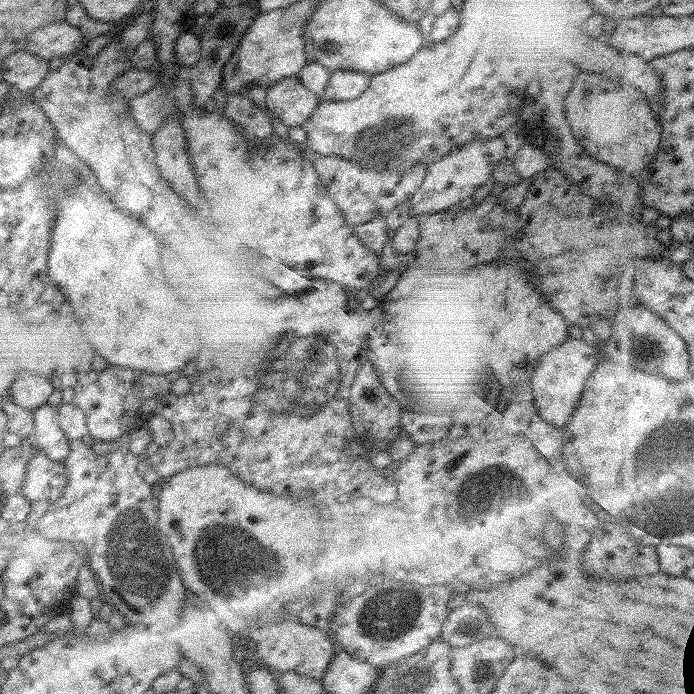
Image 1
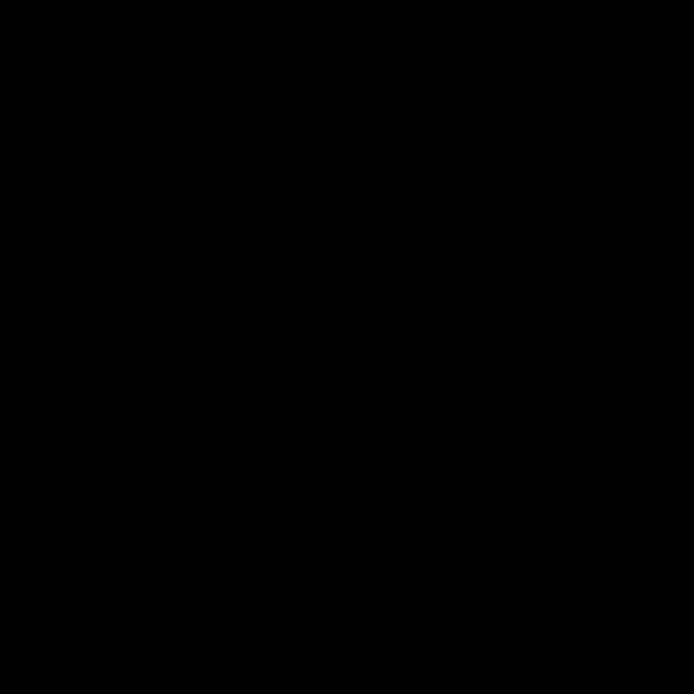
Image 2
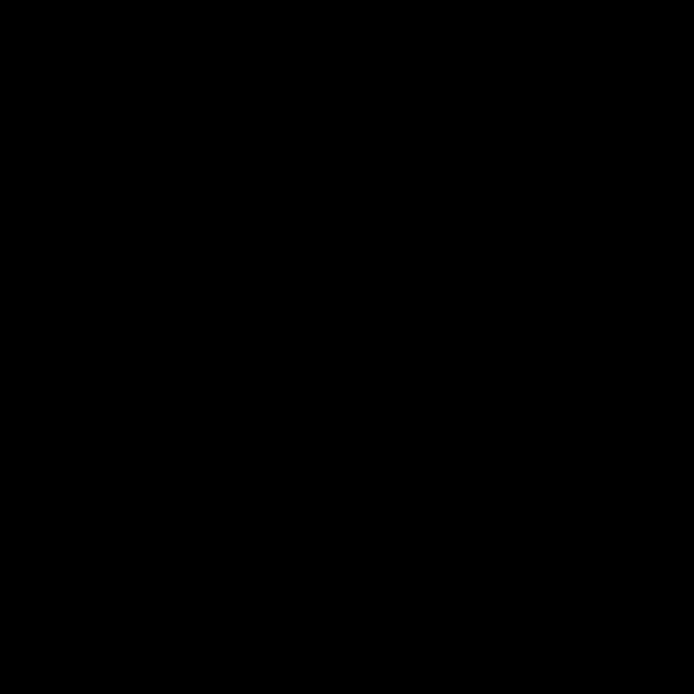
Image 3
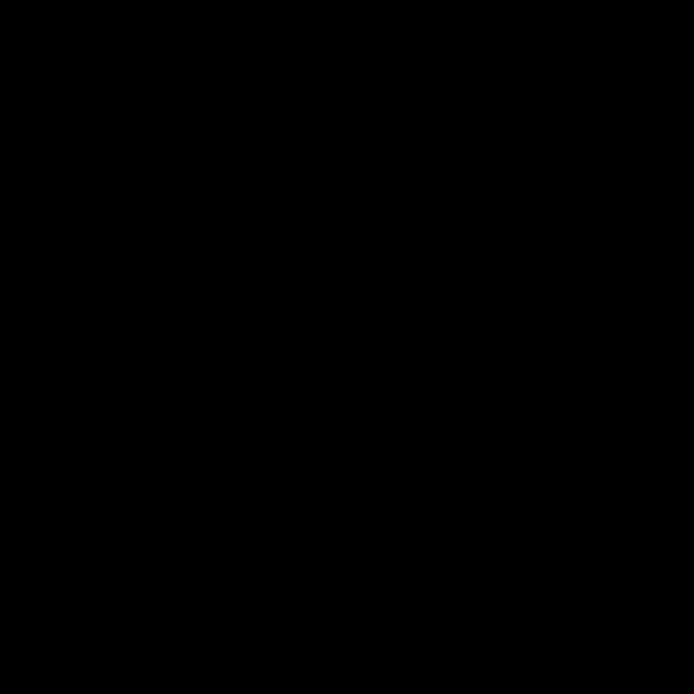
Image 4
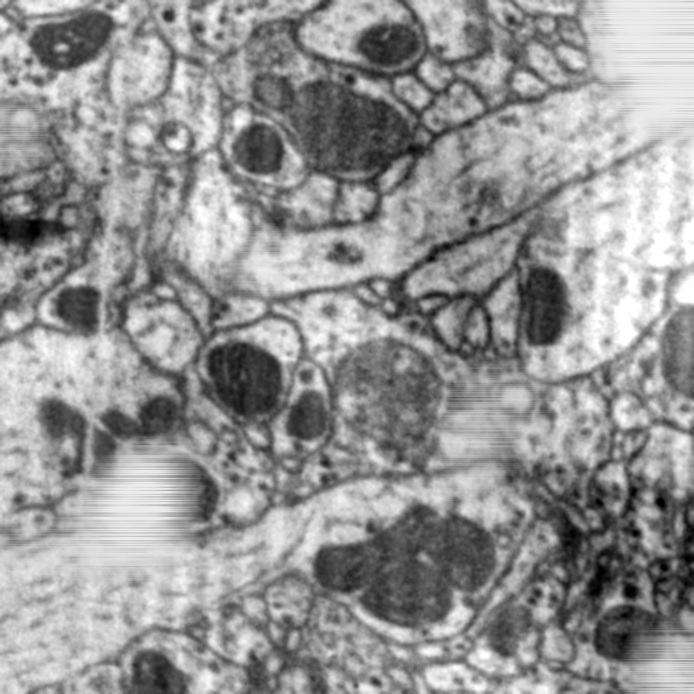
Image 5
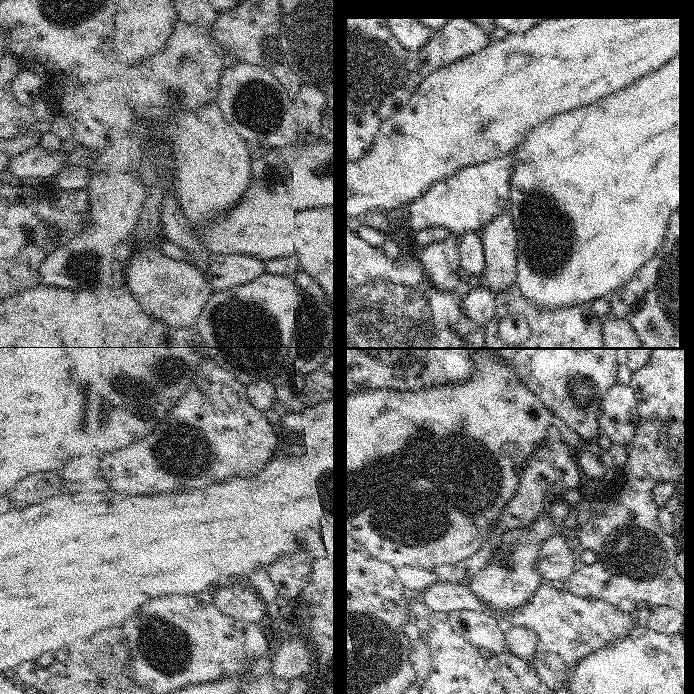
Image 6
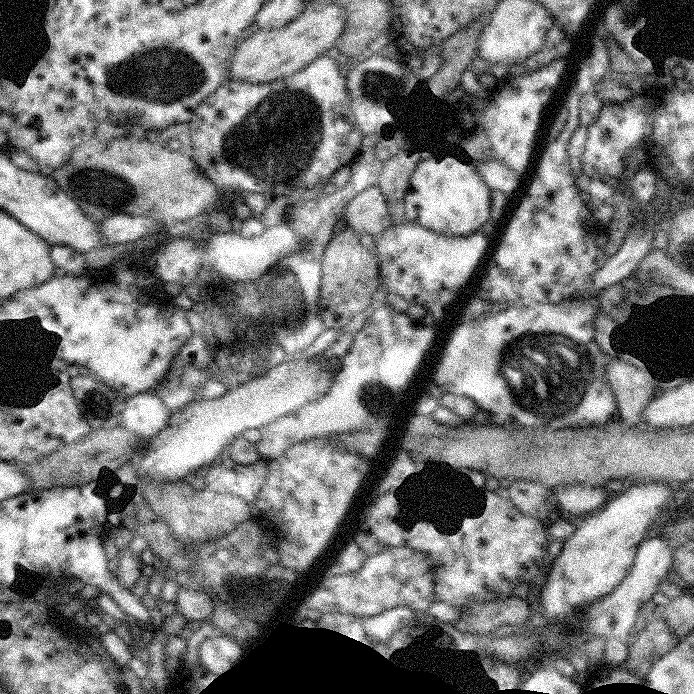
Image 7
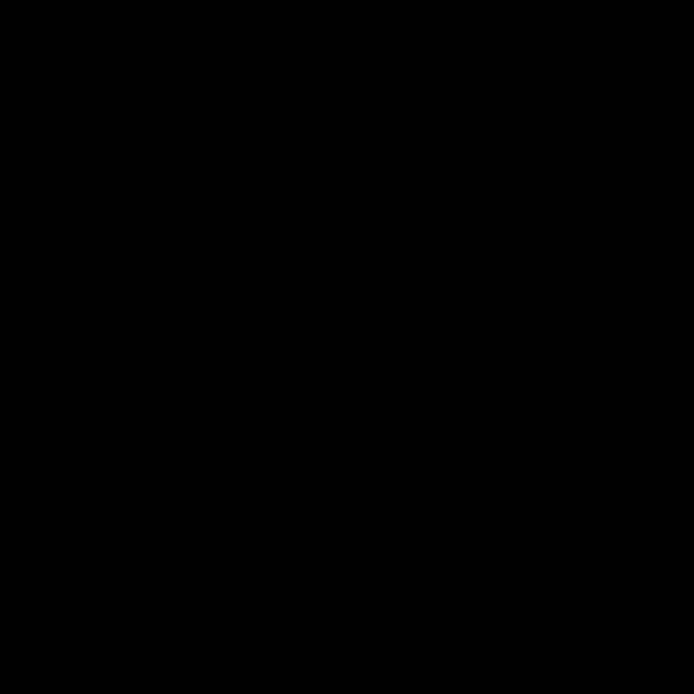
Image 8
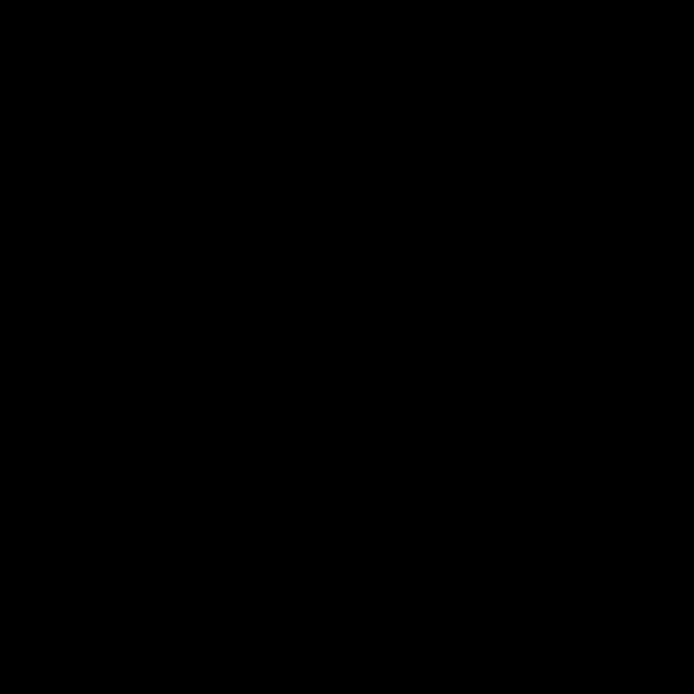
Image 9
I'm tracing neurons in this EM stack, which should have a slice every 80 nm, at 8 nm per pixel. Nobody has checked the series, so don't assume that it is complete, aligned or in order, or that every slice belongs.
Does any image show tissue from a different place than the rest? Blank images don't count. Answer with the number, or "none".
7

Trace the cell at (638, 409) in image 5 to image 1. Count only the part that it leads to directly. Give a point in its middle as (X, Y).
(26, 390)

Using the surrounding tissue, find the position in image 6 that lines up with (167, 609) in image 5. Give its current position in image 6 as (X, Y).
(174, 570)

